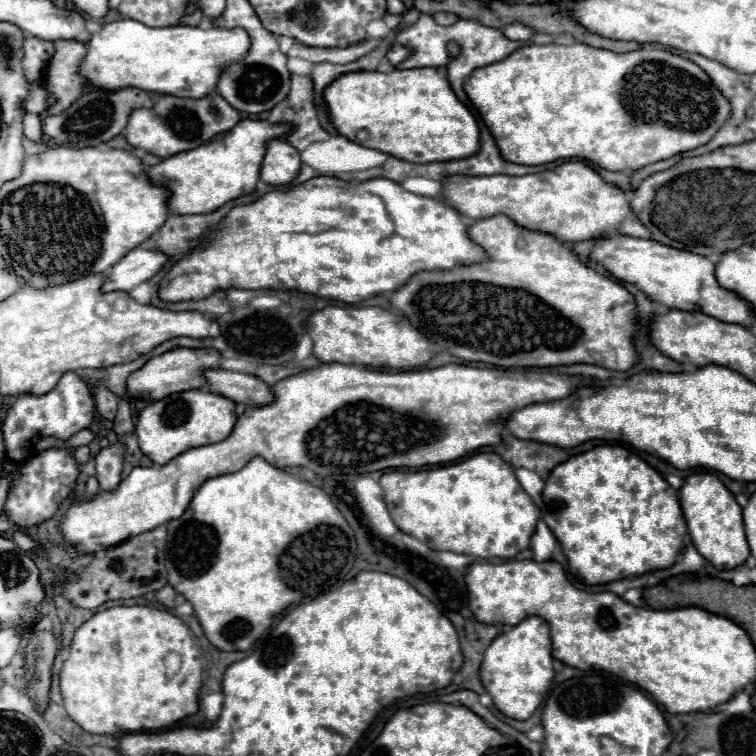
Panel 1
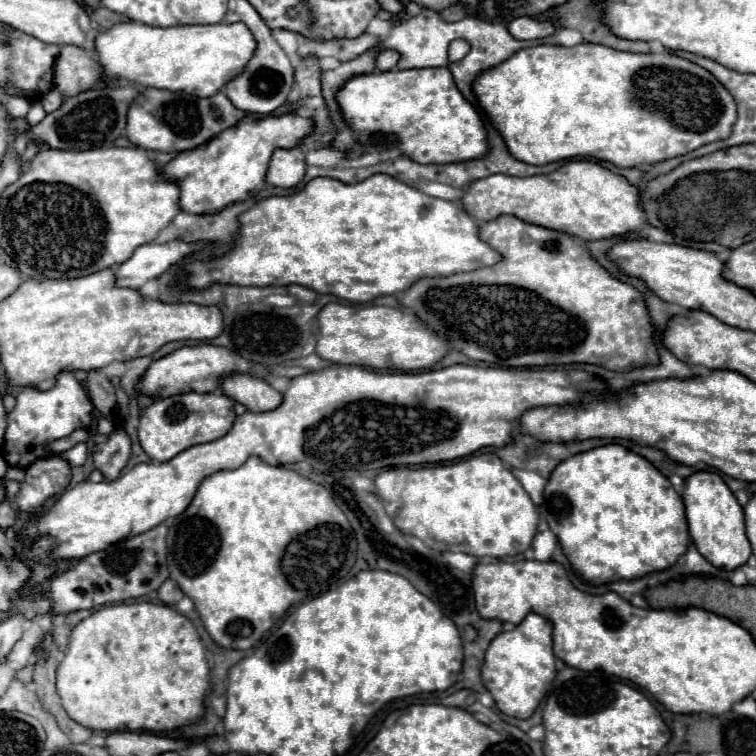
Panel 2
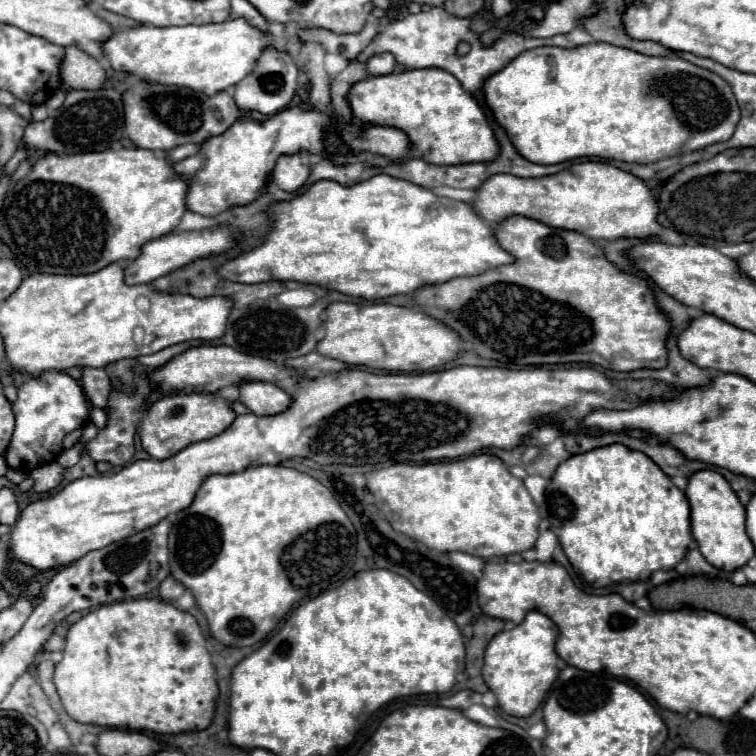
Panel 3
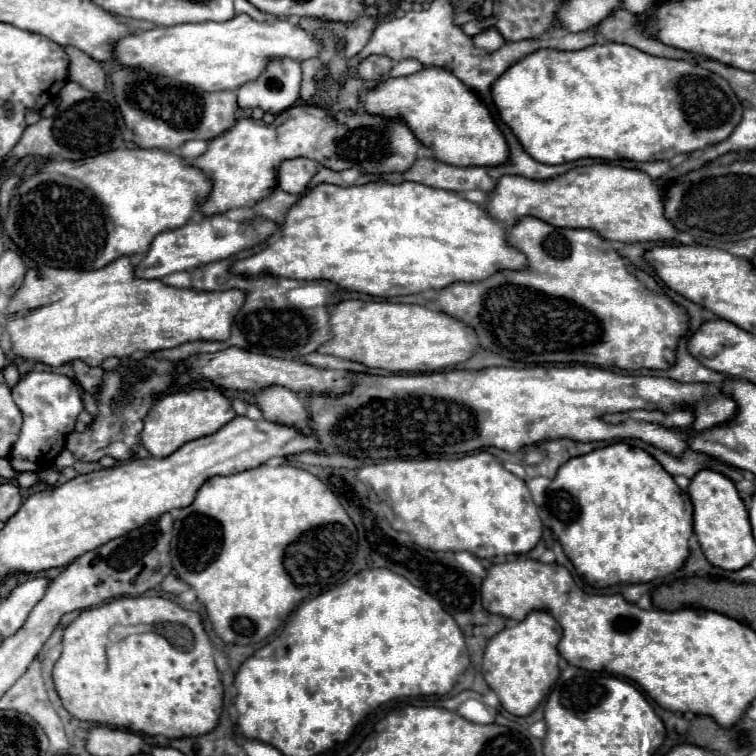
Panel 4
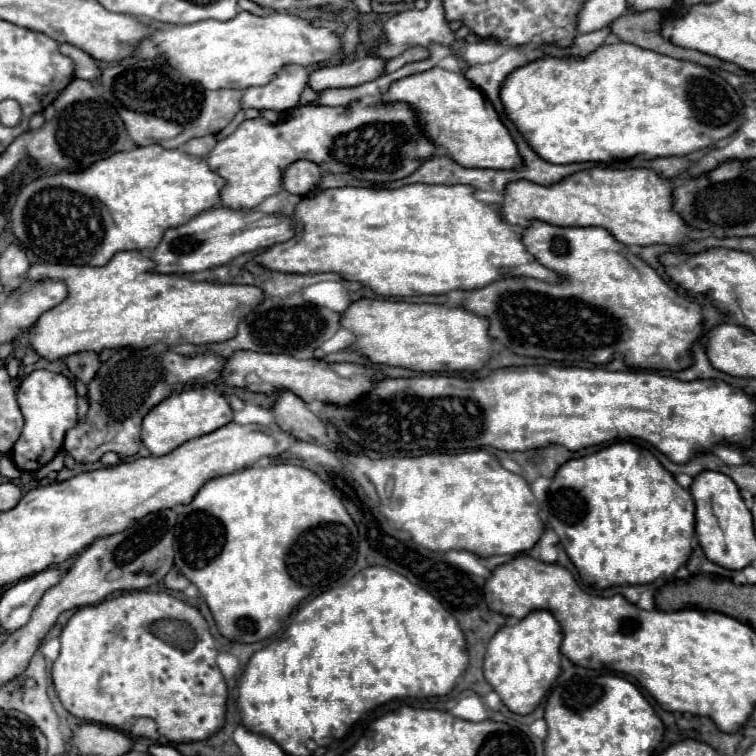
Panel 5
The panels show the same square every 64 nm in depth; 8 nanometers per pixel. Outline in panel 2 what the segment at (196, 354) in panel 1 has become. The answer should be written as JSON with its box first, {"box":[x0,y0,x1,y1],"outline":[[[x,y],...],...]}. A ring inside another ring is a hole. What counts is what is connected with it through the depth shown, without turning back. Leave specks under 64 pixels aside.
{"box":[136,344,250,398],"outline":[[[212,344],[184,346],[168,356],[152,360],[152,364],[146,368],[142,378],[136,382],[136,390],[152,398],[168,398],[184,392],[214,392],[224,376],[234,372],[248,372],[248,368],[250,364],[244,358],[236,356],[234,352],[228,352],[228,348],[220,348]]]}

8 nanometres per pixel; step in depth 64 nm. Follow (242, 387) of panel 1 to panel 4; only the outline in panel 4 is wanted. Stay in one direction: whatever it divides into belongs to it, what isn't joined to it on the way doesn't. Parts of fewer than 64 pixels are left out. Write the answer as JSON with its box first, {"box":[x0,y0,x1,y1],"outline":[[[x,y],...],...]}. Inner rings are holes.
{"box":[254,386,308,428],"outline":[[[266,386],[256,392],[254,398],[266,420],[278,424],[300,424],[300,428],[308,428],[308,412],[304,412],[304,402],[294,392],[282,386]]]}

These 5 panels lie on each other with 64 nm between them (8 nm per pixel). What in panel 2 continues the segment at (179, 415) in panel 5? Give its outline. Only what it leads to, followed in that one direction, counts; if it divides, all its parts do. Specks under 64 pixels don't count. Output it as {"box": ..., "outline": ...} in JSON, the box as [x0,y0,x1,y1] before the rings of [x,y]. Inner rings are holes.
{"box":[138,392,236,462],"outline":[[[186,392],[186,394],[156,400],[152,406],[148,406],[140,416],[138,440],[142,450],[152,460],[164,462],[176,456],[176,452],[184,452],[184,448],[206,444],[226,436],[234,424],[234,418],[236,418],[234,400],[230,400],[228,396],[220,392],[206,392],[206,394]]]}

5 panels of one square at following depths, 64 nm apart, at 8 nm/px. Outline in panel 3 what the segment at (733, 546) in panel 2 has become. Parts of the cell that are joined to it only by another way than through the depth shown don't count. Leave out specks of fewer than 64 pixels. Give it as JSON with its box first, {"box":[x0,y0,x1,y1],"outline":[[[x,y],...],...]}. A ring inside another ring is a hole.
{"box":[686,470,754,572],"outline":[[[698,470],[690,476],[686,498],[690,504],[690,524],[692,536],[698,542],[698,550],[702,556],[716,568],[726,572],[738,570],[754,556],[754,544],[746,534],[746,514],[738,496],[724,480],[722,474],[714,470]]]}

